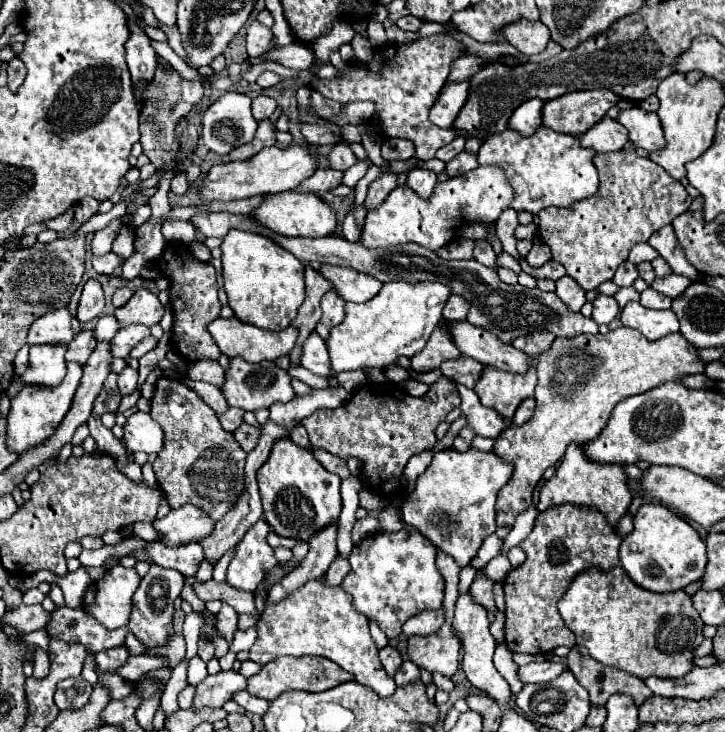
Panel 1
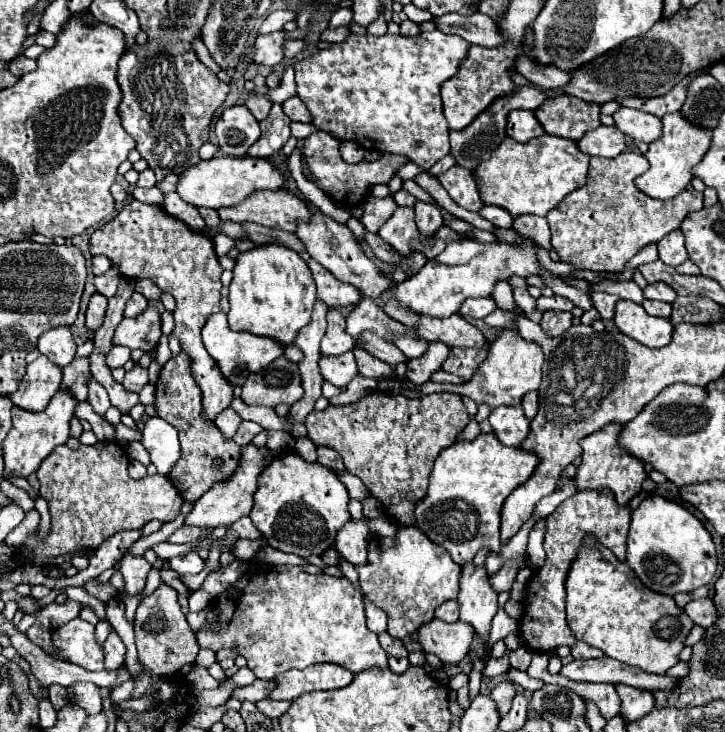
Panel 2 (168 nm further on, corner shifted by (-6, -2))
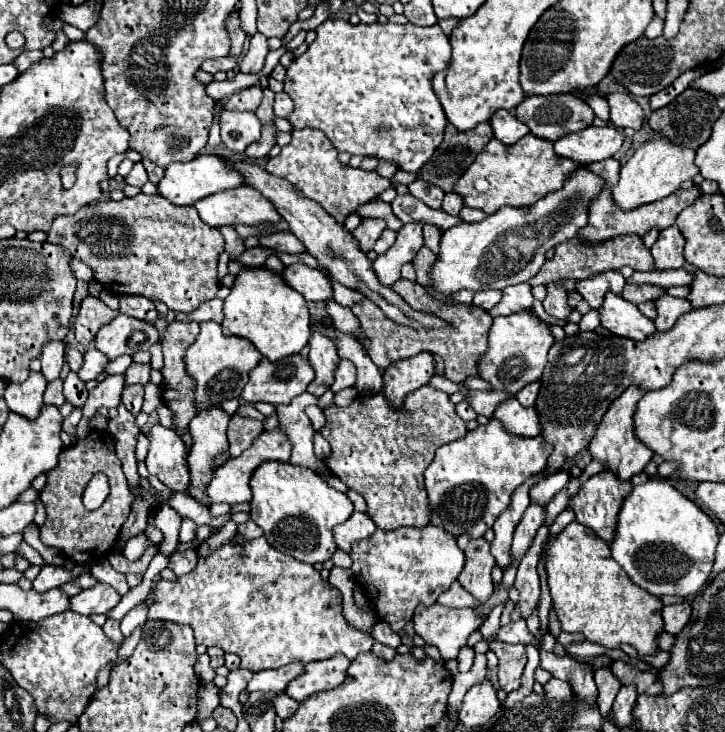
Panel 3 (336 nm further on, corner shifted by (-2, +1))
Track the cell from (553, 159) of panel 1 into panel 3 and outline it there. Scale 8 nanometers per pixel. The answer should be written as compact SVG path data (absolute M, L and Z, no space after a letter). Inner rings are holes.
M525 135L515 145L503 145L501 141L491 139L469 165L469 169L459 177L453 191L463 197L467 207L481 209L491 215L503 205L523 207L537 203L547 193L561 189L567 175L577 167L579 165L571 159L557 157L551 141L539 139L535 135Z

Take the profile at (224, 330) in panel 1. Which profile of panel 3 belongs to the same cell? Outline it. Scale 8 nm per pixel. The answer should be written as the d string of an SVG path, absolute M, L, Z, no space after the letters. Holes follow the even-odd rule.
M215 321L201 323L201 331L197 339L185 351L185 371L195 381L195 407L197 413L207 411L211 407L219 407L227 399L237 399L247 383L249 371L257 367L261 361L261 353L241 337L225 337L221 325Z

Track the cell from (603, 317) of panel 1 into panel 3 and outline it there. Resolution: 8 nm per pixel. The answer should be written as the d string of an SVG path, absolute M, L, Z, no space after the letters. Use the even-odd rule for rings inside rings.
M601 271L585 281L577 281L575 289L583 295L583 299L593 307L599 309L603 303L605 293L615 293L621 295L625 287L625 277L619 271Z

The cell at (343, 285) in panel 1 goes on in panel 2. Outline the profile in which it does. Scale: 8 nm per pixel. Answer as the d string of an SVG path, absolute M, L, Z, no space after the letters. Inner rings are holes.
M311 260L309 262L309 270L311 270L315 286L317 286L317 298L323 300L329 308L355 306L361 300L361 290L355 290L355 286L337 280L319 262Z

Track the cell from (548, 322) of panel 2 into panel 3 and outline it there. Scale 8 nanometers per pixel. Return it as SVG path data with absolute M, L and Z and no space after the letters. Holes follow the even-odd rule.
M557 283L547 285L547 297L543 299L545 311L555 319L567 319L571 313L571 307L567 305L567 289L559 287Z

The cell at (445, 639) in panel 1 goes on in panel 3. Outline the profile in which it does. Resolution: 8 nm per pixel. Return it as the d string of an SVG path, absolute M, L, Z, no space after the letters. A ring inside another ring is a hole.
M439 603L417 607L413 617L417 635L421 635L425 643L435 645L445 661L457 657L459 649L467 643L467 637L477 631L483 621L485 617L477 609L441 607Z

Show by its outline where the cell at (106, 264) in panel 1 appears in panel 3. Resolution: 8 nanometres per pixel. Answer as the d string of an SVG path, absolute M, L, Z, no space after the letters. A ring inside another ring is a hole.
M71 259L71 271L73 271L75 279L79 279L79 281L89 283L89 281L93 279L91 269L89 269L89 267L87 267L83 261L79 261L79 259Z

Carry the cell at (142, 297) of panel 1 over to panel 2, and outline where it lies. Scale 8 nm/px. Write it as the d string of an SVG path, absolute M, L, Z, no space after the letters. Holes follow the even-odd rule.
M147 306L145 314L137 318L123 318L115 330L113 344L127 346L131 350L153 350L161 336L161 314L155 306Z

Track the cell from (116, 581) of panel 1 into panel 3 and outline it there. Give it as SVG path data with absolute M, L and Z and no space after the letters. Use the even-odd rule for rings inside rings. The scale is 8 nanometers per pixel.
M145 533L135 535L135 537L131 537L131 539L125 543L125 547L123 547L123 557L129 559L129 561L137 561L137 559L141 559L141 555L145 553L145 549L151 547L151 545L153 545L153 543L147 539Z

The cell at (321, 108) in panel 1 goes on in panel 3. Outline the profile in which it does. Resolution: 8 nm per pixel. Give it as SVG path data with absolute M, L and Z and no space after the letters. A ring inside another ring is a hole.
M277 93L277 95L275 95L275 103L273 103L273 113L275 113L275 117L289 117L291 111L293 111L293 101L289 99L289 95Z

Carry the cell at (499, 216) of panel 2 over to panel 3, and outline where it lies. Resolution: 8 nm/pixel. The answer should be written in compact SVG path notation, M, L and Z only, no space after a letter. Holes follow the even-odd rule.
M463 207L461 213L459 213L459 219L461 221L467 221L467 223L475 223L479 219L485 219L487 215L483 211L477 211L477 209L469 209L469 207Z

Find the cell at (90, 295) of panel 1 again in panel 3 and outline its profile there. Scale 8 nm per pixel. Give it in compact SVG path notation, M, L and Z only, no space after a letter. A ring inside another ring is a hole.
M85 297L83 303L81 303L81 309L73 321L73 327L75 327L75 337L79 343L87 345L95 339L97 331L113 321L117 315L117 311L109 309L101 299L95 299L95 297Z

